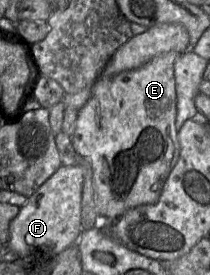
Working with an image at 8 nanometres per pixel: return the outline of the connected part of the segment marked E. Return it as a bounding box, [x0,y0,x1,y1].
[71,51,179,227]

